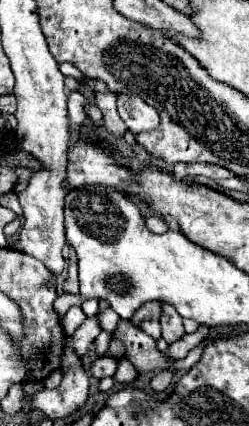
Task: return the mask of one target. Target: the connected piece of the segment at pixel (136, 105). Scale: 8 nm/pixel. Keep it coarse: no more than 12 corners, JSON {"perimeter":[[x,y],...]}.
{"perimeter":[[118,93],[118,115],[134,135],[160,125],[138,95]]}

